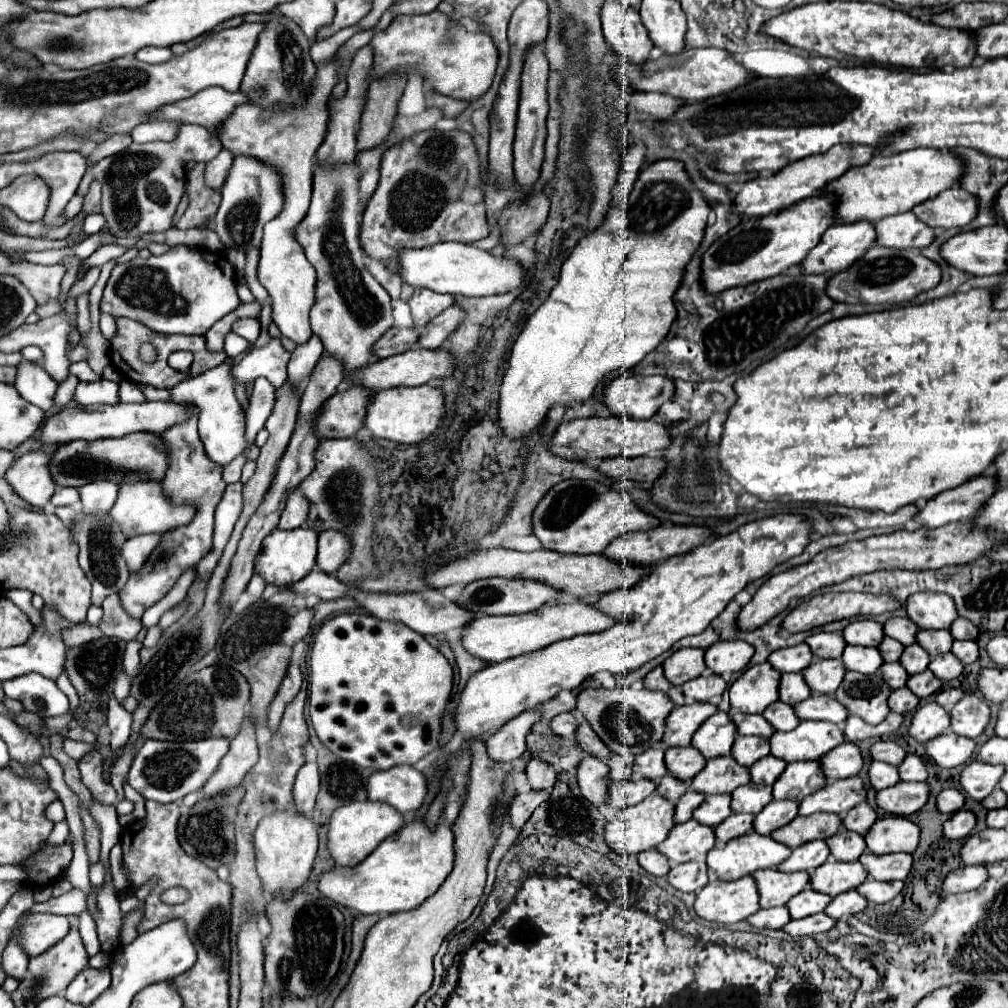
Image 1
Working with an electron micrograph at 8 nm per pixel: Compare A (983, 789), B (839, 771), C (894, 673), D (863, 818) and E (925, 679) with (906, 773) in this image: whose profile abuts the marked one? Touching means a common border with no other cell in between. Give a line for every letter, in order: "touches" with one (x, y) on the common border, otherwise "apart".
A: apart
B: apart
C: apart
D: apart
E: apart

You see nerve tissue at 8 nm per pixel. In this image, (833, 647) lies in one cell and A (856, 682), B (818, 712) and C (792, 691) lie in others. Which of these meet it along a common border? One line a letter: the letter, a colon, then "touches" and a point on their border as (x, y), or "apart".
A: apart
B: apart
C: apart

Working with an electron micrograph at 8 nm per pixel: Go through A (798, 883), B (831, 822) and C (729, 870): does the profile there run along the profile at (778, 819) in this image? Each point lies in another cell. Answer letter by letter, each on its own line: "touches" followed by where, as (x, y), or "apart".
A: apart
B: touches (783, 825)
C: touches (761, 833)

